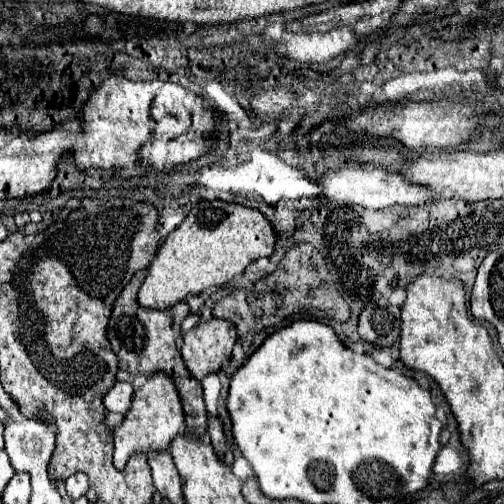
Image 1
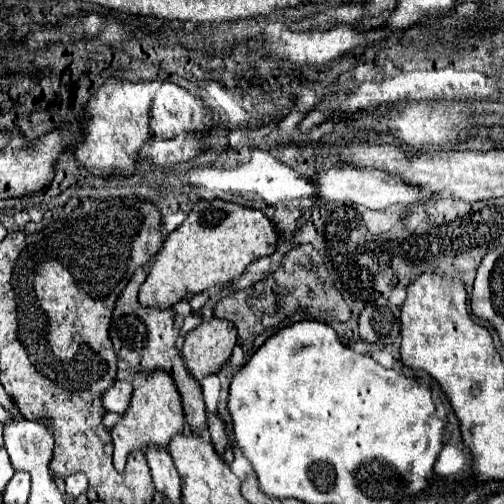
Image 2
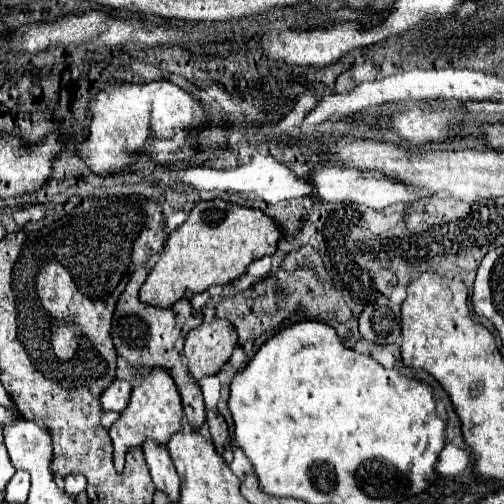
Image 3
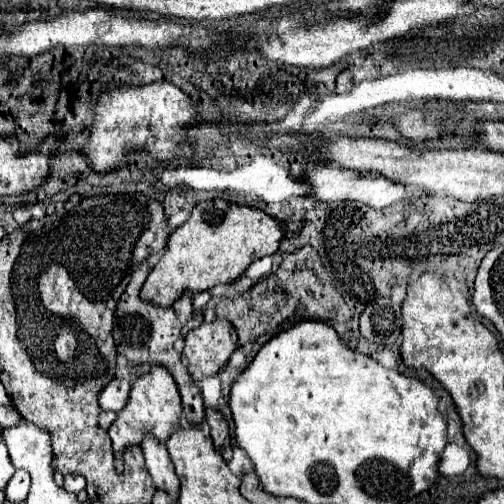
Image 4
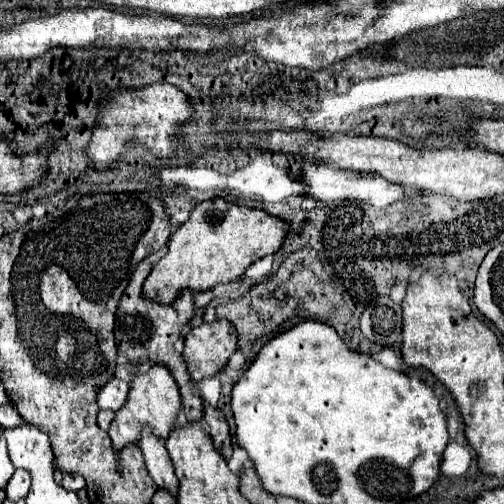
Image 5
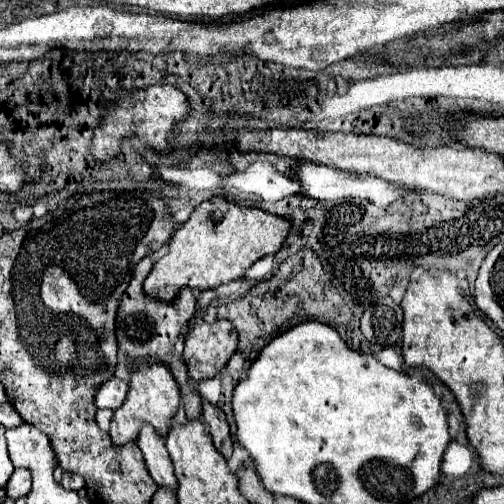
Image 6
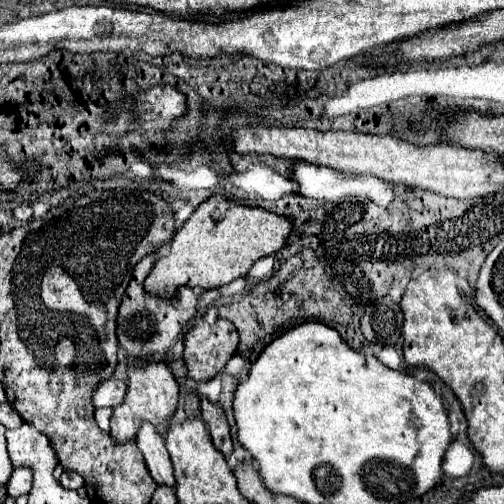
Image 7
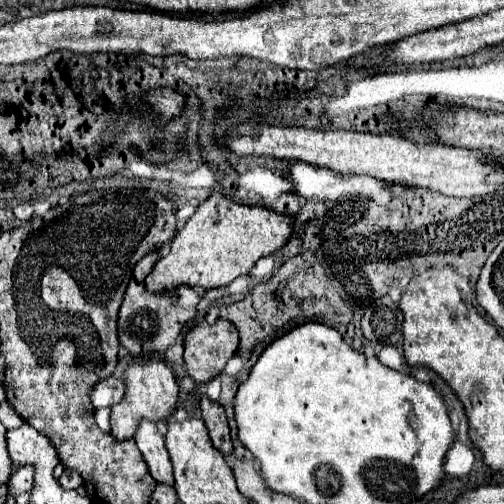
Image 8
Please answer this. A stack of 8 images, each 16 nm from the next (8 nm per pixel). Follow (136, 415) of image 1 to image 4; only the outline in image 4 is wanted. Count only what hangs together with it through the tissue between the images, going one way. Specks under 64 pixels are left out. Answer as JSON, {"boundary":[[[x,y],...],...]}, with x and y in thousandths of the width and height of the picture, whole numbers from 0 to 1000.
{"boundary":[[[302,726],[294,738],[278,742],[262,758],[262,778],[258,778],[254,802],[234,817],[230,833],[222,837],[222,845],[214,853],[214,861],[222,869],[222,881],[226,881],[226,897],[230,897],[230,929],[242,925],[242,901],[238,897],[250,885],[278,881],[286,853],[298,853],[306,869],[329,877],[337,869],[337,861],[353,849],[357,817],[361,817],[361,802],[357,802],[353,766],[341,754],[341,746],[329,738],[329,730]]]}

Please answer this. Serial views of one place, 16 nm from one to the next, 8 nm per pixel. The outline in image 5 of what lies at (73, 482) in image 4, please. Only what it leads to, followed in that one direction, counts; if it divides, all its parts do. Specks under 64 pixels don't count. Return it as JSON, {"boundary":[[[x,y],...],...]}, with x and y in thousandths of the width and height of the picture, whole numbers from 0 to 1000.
{"boundary":[[[127,940],[127,948],[123,948],[123,964],[127,964],[131,972],[155,976],[155,972],[163,972],[171,960],[167,960],[167,948],[163,948],[159,940]]]}

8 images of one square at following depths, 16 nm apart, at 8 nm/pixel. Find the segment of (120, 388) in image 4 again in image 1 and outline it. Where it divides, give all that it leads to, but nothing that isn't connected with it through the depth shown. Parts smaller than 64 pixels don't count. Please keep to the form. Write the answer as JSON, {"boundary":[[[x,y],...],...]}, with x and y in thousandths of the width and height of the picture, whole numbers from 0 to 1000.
{"boundary":[[[230,758],[210,782],[206,782],[206,810],[214,817],[246,817],[258,810],[258,794],[262,794],[262,762],[258,758]]]}

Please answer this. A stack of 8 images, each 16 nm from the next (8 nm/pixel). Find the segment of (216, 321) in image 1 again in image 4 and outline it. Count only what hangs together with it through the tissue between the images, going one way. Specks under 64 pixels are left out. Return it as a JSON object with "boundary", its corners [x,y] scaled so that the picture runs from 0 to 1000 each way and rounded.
{"boundary":[[[437,631],[377,655],[369,663],[369,687],[361,698],[373,718],[377,746],[393,758],[409,746],[433,742],[468,694],[468,675],[468,651],[452,635]]]}

